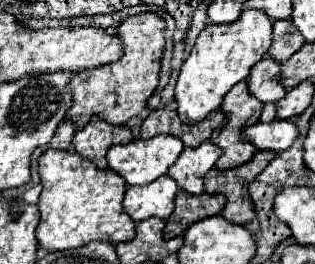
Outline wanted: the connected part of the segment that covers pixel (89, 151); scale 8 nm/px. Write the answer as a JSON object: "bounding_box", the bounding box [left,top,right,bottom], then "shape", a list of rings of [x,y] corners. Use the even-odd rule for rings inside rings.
{"bounding_box":[72,118,134,168],"shape":[[[92,118],[82,130],[76,132],[72,144],[80,156],[86,156],[98,168],[108,168],[108,148],[114,144],[126,144],[132,138],[134,134],[126,126],[112,126],[106,120]]]}

